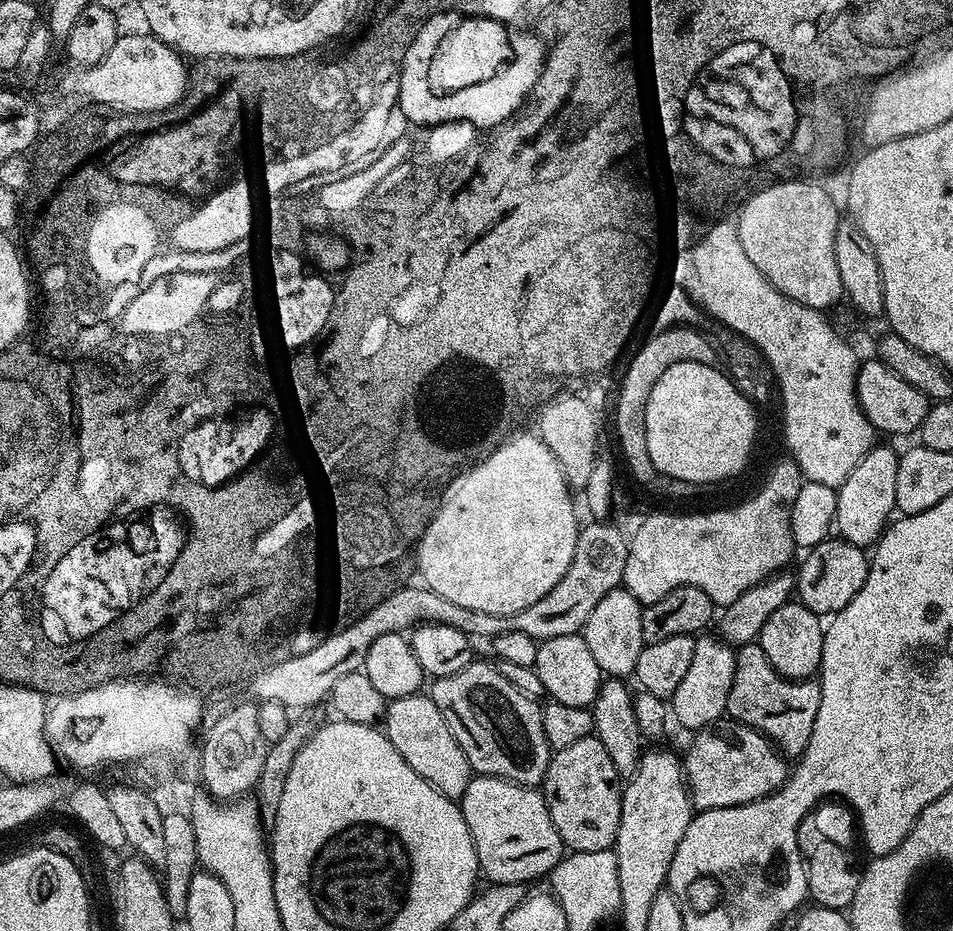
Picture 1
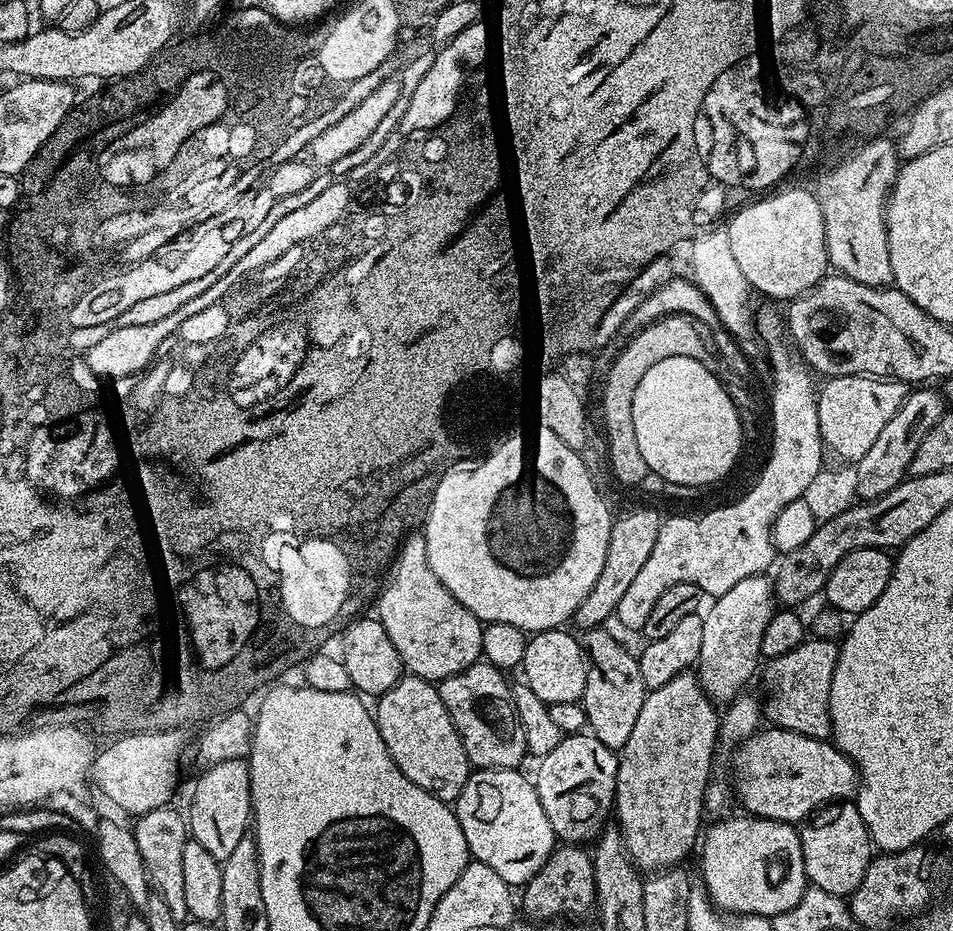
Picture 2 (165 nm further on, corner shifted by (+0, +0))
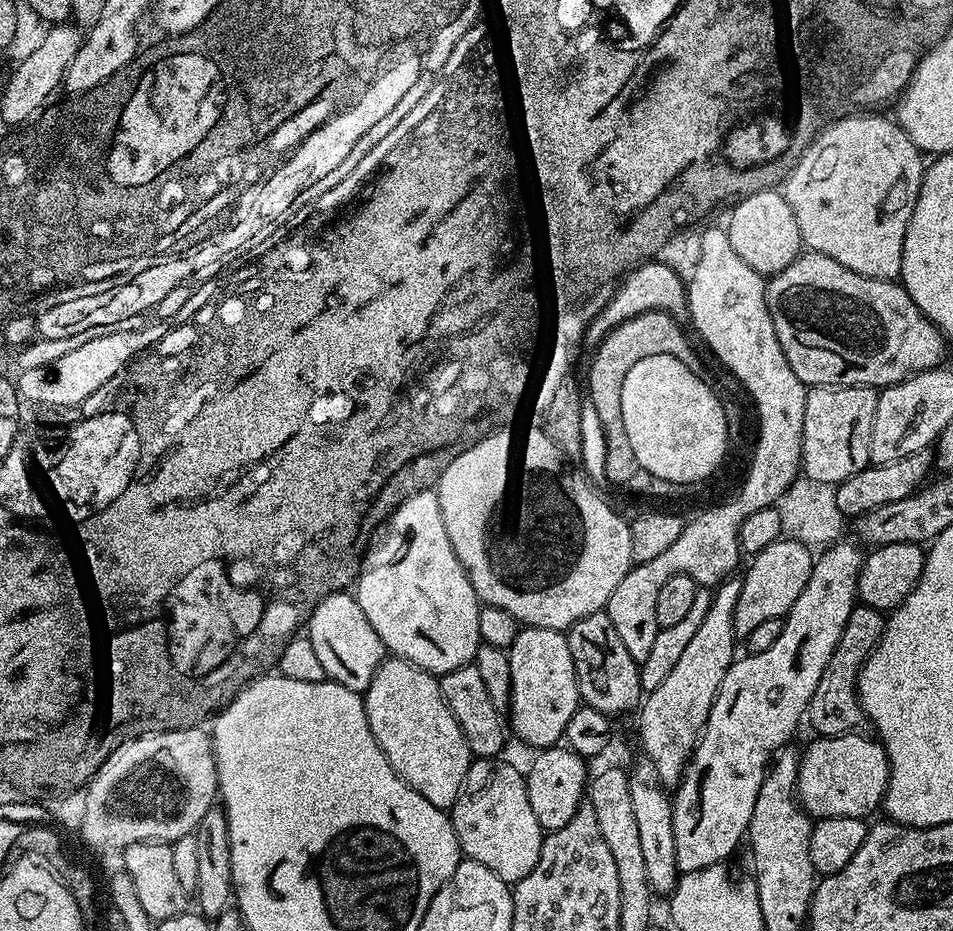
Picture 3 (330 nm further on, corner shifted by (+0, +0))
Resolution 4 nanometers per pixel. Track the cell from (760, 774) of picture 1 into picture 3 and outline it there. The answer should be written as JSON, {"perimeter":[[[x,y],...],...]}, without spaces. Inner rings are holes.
{"perimeter":[[[860,735],[822,736],[803,749],[796,795],[809,816],[864,820],[883,805],[890,778],[888,755],[879,739]]]}

